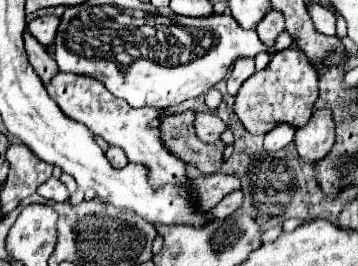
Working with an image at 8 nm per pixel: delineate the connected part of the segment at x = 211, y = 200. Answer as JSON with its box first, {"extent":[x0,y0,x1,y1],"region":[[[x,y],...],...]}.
{"extent":[188,166,240,208],"region":[[[188,166],[188,174],[194,184],[194,192],[198,192],[198,198],[202,200],[202,208],[214,208],[224,196],[228,196],[234,190],[240,190],[240,178],[236,174],[222,174],[216,172],[212,176],[204,176],[196,172],[192,166]]]}

